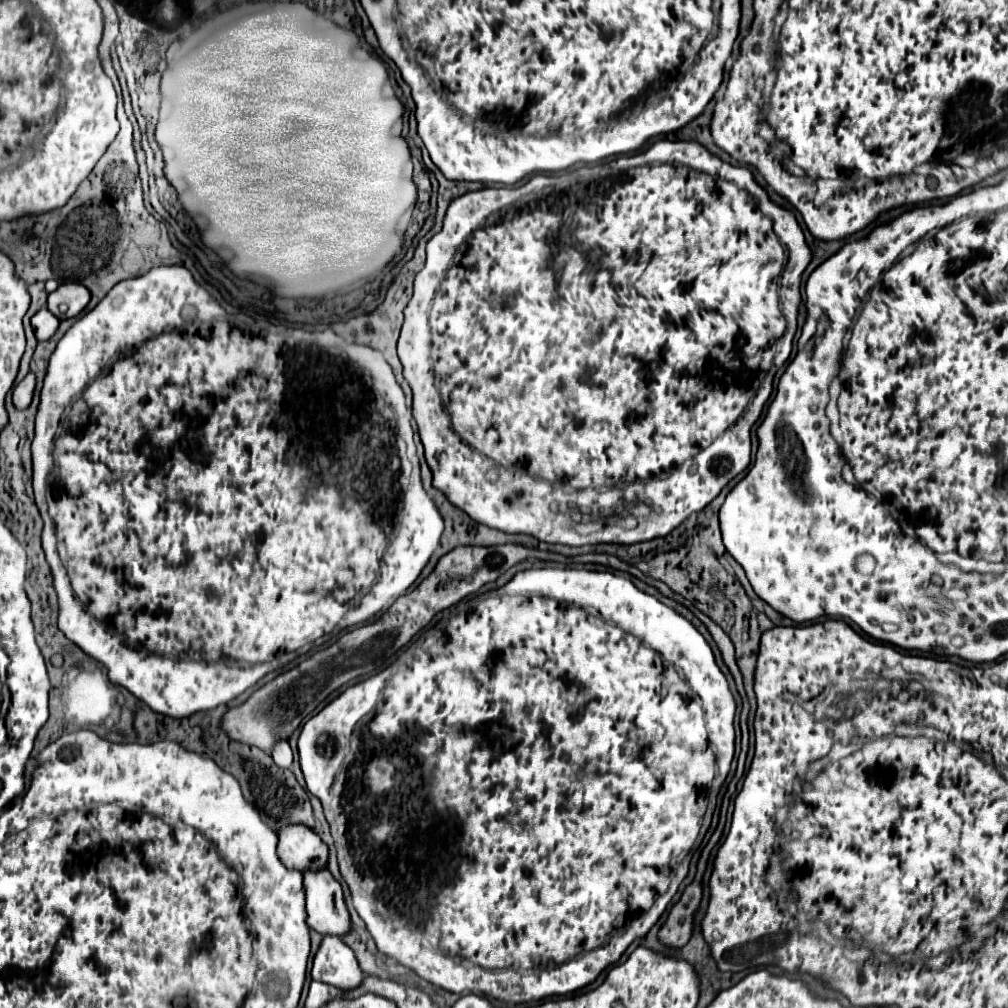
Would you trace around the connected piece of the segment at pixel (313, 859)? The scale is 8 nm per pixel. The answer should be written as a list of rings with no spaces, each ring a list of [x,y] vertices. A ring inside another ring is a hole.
[[[302,824],[284,826],[278,834],[278,856],[290,870],[322,870],[328,862],[328,846],[320,836]]]

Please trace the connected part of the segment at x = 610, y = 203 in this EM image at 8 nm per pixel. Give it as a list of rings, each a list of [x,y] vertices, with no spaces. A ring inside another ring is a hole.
[[[660,140],[660,142],[656,142],[656,144],[652,144],[652,146],[650,146],[650,148],[648,148],[648,150],[644,150],[644,152],[640,152],[640,154],[636,154],[636,156],[620,156],[620,158],[616,158],[616,160],[612,160],[612,162],[606,162],[606,164],[596,164],[596,166],[590,166],[590,168],[588,168],[588,166],[582,166],[582,168],[578,168],[578,170],[570,170],[570,172],[564,172],[564,174],[558,174],[558,176],[542,176],[542,174],[536,174],[536,176],[532,176],[532,178],[530,178],[530,180],[528,180],[528,182],[526,182],[526,184],[524,184],[524,186],[520,186],[520,188],[518,188],[518,190],[512,190],[512,194],[506,194],[506,190],[500,190],[500,194],[496,194],[496,192],[498,192],[498,190],[492,190],[492,188],[482,188],[482,190],[476,190],[476,192],[466,192],[466,194],[464,194],[464,196],[460,196],[460,198],[456,198],[456,200],[452,200],[452,204],[450,204],[450,206],[448,206],[448,212],[446,212],[446,218],[444,218],[444,226],[442,226],[442,230],[440,230],[440,232],[438,232],[438,234],[436,234],[436,236],[432,236],[432,238],[430,238],[430,240],[428,240],[428,258],[426,258],[426,264],[424,264],[424,267],[423,267],[423,268],[422,268],[422,270],[420,270],[420,272],[418,272],[418,276],[416,276],[416,280],[414,280],[414,296],[412,296],[412,300],[410,300],[410,301],[409,301],[409,302],[408,302],[408,305],[407,305],[407,306],[406,306],[406,310],[404,310],[404,322],[403,322],[403,325],[402,325],[402,332],[400,332],[400,340],[398,340],[398,356],[400,356],[400,362],[402,362],[402,366],[404,366],[404,378],[406,378],[406,382],[408,382],[408,384],[410,384],[410,388],[412,388],[412,416],[414,416],[414,420],[416,420],[416,424],[418,424],[418,434],[420,434],[420,440],[422,440],[422,444],[424,444],[424,456],[426,456],[426,464],[428,464],[428,466],[430,466],[430,470],[432,470],[432,486],[434,486],[434,488],[436,488],[436,490],[440,490],[440,492],[444,492],[444,496],[446,496],[446,498],[448,498],[448,500],[450,500],[450,502],[452,502],[452,504],[454,504],[454,506],[456,506],[456,508],[460,508],[460,510],[464,510],[464,512],[466,512],[466,514],[468,514],[468,516],[470,516],[470,518],[476,518],[476,522],[484,522],[484,524],[486,524],[486,526],[492,526],[492,528],[496,528],[496,530],[504,530],[504,532],[506,532],[506,534],[530,534],[530,536],[534,536],[534,538],[538,538],[538,540],[542,540],[542,542],[548,542],[548,544],[568,544],[568,546],[584,546],[584,544],[600,544],[600,542],[616,542],[616,544],[636,544],[636,542],[644,542],[644,540],[652,540],[652,538],[660,538],[660,536],[666,536],[666,534],[670,534],[670,532],[672,532],[672,530],[674,530],[674,528],[676,528],[676,526],[678,526],[678,524],[682,524],[682,522],[684,522],[684,520],[686,520],[686,518],[688,518],[688,516],[690,516],[690,514],[694,514],[694,512],[700,512],[700,510],[702,510],[702,508],[706,508],[706,506],[708,506],[708,504],[710,504],[710,502],[712,502],[712,500],[714,500],[714,498],[716,498],[716,496],[718,496],[718,494],[720,494],[720,490],[722,490],[722,488],[724,488],[724,486],[726,486],[726,484],[728,484],[728,482],[730,482],[730,480],[732,480],[732,478],[734,478],[734,476],[738,476],[738,474],[740,474],[740,472],[744,472],[744,470],[746,470],[746,468],[748,468],[748,464],[750,464],[750,430],[752,430],[752,426],[754,426],[754,422],[756,422],[756,420],[758,420],[758,418],[760,418],[760,414],[762,414],[762,408],[764,408],[764,404],[766,404],[766,400],[768,400],[768,396],[770,396],[770,394],[772,394],[772,392],[773,392],[773,379],[774,379],[774,374],[776,374],[776,370],[778,370],[778,368],[780,368],[780,366],[782,366],[782,364],[784,364],[784,362],[786,362],[786,360],[788,360],[788,356],[790,356],[790,352],[792,352],[792,338],[794,338],[794,332],[796,332],[796,318],[798,318],[798,308],[800,308],[800,282],[802,282],[802,274],[804,274],[804,270],[806,270],[806,266],[808,266],[808,264],[810,264],[810,261],[811,261],[811,259],[812,259],[812,252],[811,252],[811,249],[810,249],[810,247],[809,247],[809,245],[808,245],[808,244],[807,244],[807,242],[806,242],[806,240],[805,240],[805,237],[804,237],[804,238],[802,238],[802,236],[804,236],[804,233],[803,233],[803,231],[802,231],[802,228],[800,228],[800,226],[799,226],[799,224],[798,224],[798,222],[797,222],[797,220],[796,220],[796,218],[795,218],[795,216],[794,216],[794,214],[793,214],[793,213],[792,213],[792,212],[790,212],[790,210],[786,210],[786,208],[780,208],[780,206],[778,206],[778,204],[774,204],[774,202],[772,202],[772,200],[770,200],[770,198],[768,198],[768,194],[767,194],[767,192],[766,192],[766,190],[764,190],[764,188],[760,188],[760,186],[758,186],[758,184],[756,184],[756,180],[754,180],[754,176],[752,176],[752,172],[750,172],[750,171],[749,171],[749,170],[748,170],[748,169],[746,169],[746,168],[744,168],[744,167],[736,167],[736,166],[732,166],[732,165],[730,165],[730,164],[729,164],[729,163],[726,163],[726,162],[722,162],[722,160],[720,160],[720,158],[716,158],[716,156],[712,156],[712,154],[710,154],[710,152],[708,152],[708,150],[706,150],[706,148],[704,148],[704,146],[700,146],[700,144],[698,144],[698,142],[694,142],[694,141],[676,141],[676,142],[668,142],[668,140]],[[570,252],[580,252],[580,254],[582,254],[582,256],[584,256],[584,264],[586,264],[586,270],[578,270],[578,268],[570,268],[570,266],[566,266],[566,264],[568,264],[568,262],[572,262],[572,260],[568,260],[568,258],[570,258],[570,256],[572,256],[572,254],[570,254]],[[780,274],[784,274],[784,294],[780,294]],[[736,336],[742,336],[742,338],[746,338],[746,340],[748,340],[748,346],[750,346],[750,348],[754,348],[754,350],[768,350],[768,352],[764,352],[764,358],[762,358],[762,364],[760,364],[760,366],[762,366],[762,368],[766,368],[766,372],[767,372],[767,374],[766,374],[766,372],[764,372],[764,370],[762,370],[762,368],[760,368],[760,366],[758,366],[758,368],[744,368],[744,364],[740,364],[740,366],[736,366],[736,364],[734,364],[734,368],[724,368],[724,366],[722,366],[722,362],[724,362],[724,360],[726,360],[726,358],[728,358],[728,356],[730,356],[730,358],[732,358],[732,356],[734,356],[734,338],[736,338]],[[714,376],[718,376],[718,382],[716,382],[716,388],[720,388],[720,390],[708,390],[708,382],[710,382],[710,388],[712,388],[712,386],[714,386]]]

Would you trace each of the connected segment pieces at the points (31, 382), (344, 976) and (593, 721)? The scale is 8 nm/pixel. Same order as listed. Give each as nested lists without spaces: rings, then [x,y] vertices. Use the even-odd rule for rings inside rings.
[[[30,372],[22,382],[16,384],[14,392],[12,392],[12,400],[14,400],[14,406],[24,410],[30,406],[32,402],[32,394],[34,394],[34,386],[36,386],[36,376]]]
[[[324,936],[312,966],[312,980],[336,986],[340,990],[354,990],[364,980],[354,952],[338,936]]]
[[[558,565],[518,572],[506,586],[502,586],[498,590],[490,590],[490,592],[480,594],[476,598],[470,598],[466,602],[460,602],[450,612],[446,622],[442,620],[440,624],[422,632],[418,636],[418,640],[414,640],[412,644],[408,645],[397,660],[386,670],[382,670],[382,672],[346,688],[338,698],[334,698],[326,708],[322,708],[316,716],[312,716],[304,724],[304,728],[300,732],[300,738],[298,738],[298,750],[300,750],[300,766],[302,766],[302,772],[304,772],[304,778],[306,778],[308,792],[322,800],[324,812],[330,816],[328,824],[330,824],[330,834],[334,838],[334,846],[338,850],[340,874],[350,888],[356,912],[364,920],[368,932],[372,934],[372,938],[374,938],[374,942],[376,942],[376,946],[382,954],[394,958],[396,962],[410,968],[420,978],[424,978],[426,982],[430,982],[430,984],[434,984],[442,990],[462,995],[470,992],[486,996],[489,999],[520,1004],[540,1000],[540,998],[546,998],[546,996],[572,994],[572,992],[588,986],[590,982],[594,982],[598,978],[598,974],[606,966],[618,962],[620,956],[624,954],[624,950],[636,938],[644,938],[646,932],[658,922],[689,872],[692,856],[699,848],[710,826],[716,807],[717,795],[726,780],[726,776],[728,776],[728,770],[730,770],[730,764],[732,764],[732,758],[734,758],[734,712],[736,712],[736,704],[734,704],[734,698],[730,694],[728,682],[726,682],[724,674],[720,672],[720,668],[716,666],[714,654],[712,654],[708,642],[704,640],[704,636],[684,616],[680,616],[676,610],[658,602],[654,598],[655,592],[654,588],[628,575],[628,573],[609,568],[605,571],[590,571],[584,567],[575,568]],[[686,678],[694,678],[694,688],[696,688],[700,698],[696,698],[696,694],[692,694],[692,688],[688,686]]]

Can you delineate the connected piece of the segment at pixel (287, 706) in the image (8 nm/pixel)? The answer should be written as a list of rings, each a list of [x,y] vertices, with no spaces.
[[[502,544],[490,548],[458,546],[456,550],[450,550],[438,560],[436,568],[428,578],[424,578],[412,592],[400,596],[376,622],[346,632],[330,648],[312,654],[308,660],[300,662],[292,670],[282,672],[272,682],[254,690],[246,702],[230,708],[222,716],[220,728],[228,732],[228,738],[252,744],[270,754],[272,746],[278,740],[288,740],[292,732],[300,726],[300,722],[306,720],[334,690],[358,676],[366,676],[384,668],[384,664],[388,664],[390,658],[434,618],[436,612],[450,608],[468,594],[478,592],[486,582],[494,582],[514,564],[538,556],[540,550],[524,548],[520,544]]]

